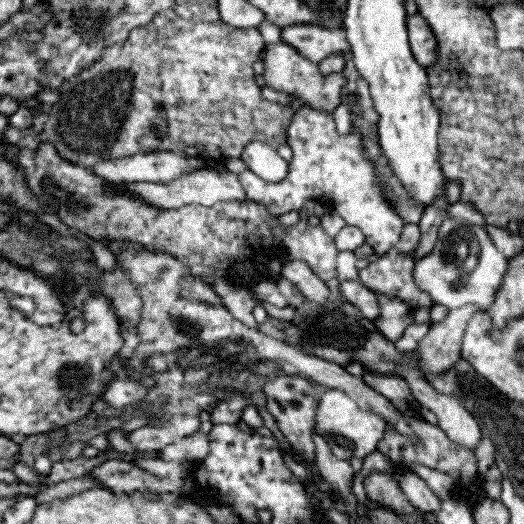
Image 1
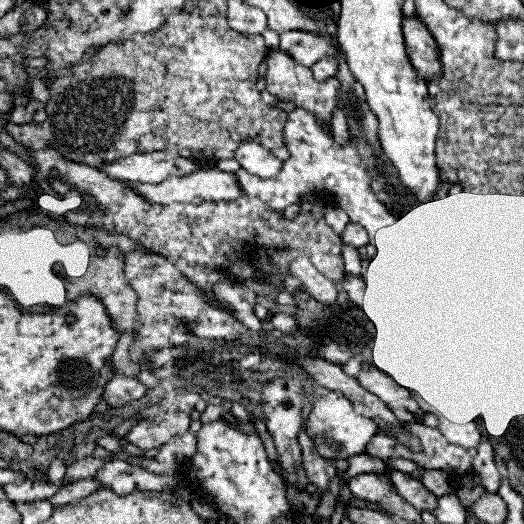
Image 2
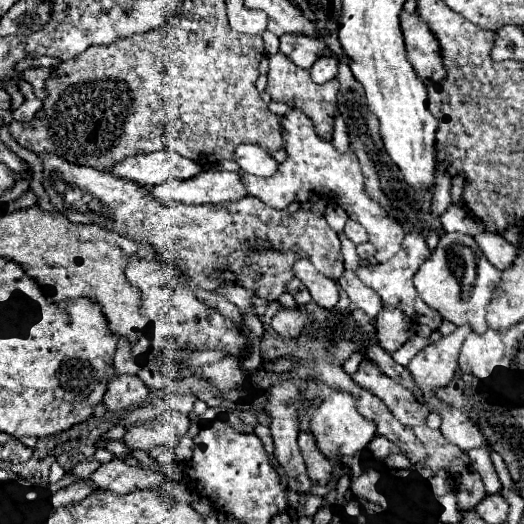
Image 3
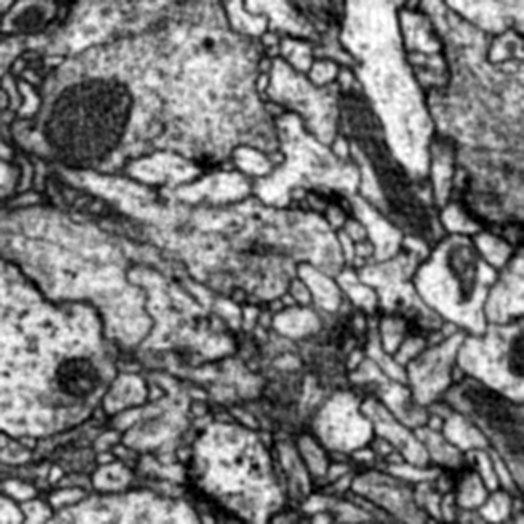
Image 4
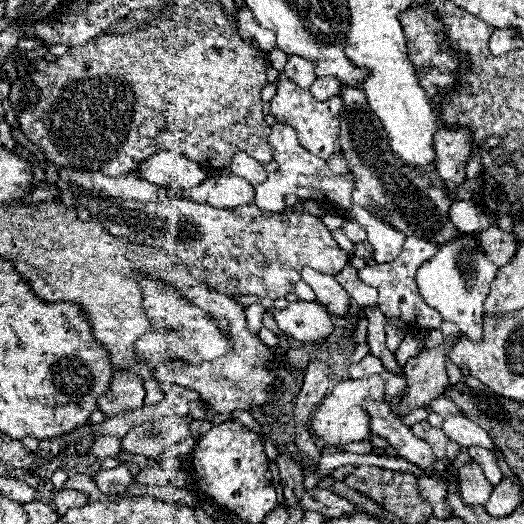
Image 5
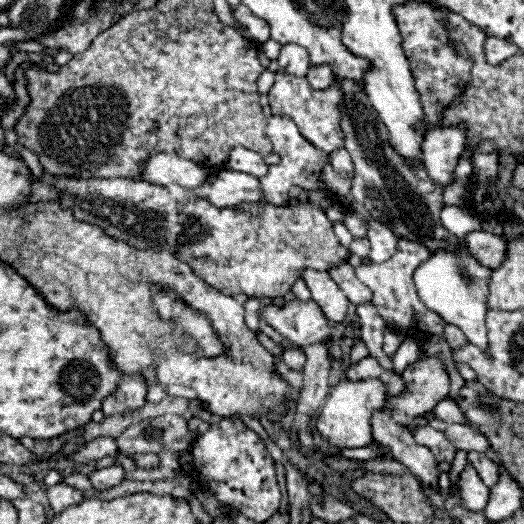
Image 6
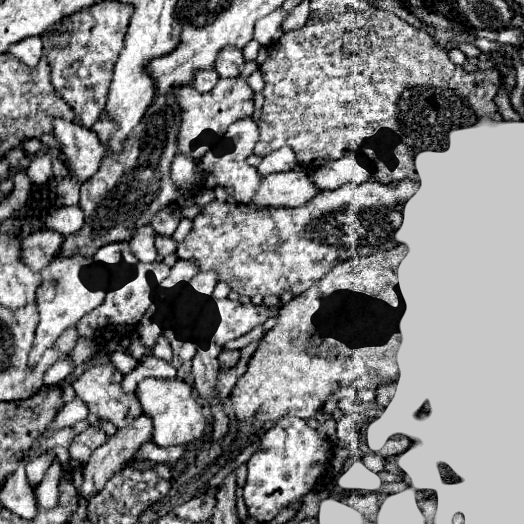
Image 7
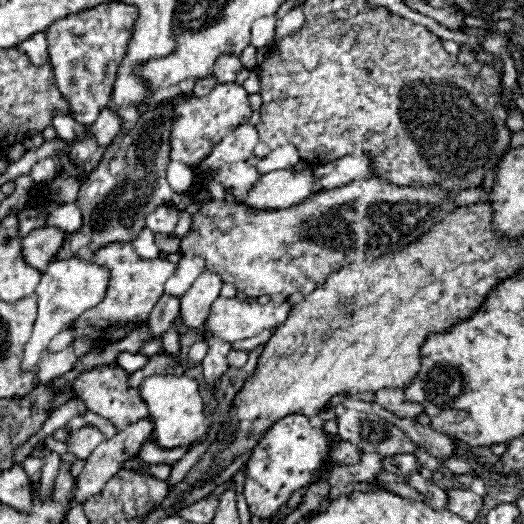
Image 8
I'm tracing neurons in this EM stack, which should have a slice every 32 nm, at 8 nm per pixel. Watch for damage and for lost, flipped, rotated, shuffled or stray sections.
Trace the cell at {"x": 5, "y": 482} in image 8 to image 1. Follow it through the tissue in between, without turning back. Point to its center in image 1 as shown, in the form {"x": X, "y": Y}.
{"x": 493, "y": 515}

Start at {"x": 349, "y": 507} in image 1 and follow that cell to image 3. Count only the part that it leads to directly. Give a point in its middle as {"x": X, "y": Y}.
{"x": 319, "y": 467}

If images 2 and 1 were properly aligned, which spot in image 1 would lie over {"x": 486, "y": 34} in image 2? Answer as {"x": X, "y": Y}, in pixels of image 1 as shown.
{"x": 483, "y": 24}

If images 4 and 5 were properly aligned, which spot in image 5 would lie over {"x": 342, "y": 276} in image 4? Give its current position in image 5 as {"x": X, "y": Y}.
{"x": 345, "y": 277}

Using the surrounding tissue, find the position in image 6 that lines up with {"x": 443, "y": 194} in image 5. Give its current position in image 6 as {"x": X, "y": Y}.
{"x": 433, "y": 196}

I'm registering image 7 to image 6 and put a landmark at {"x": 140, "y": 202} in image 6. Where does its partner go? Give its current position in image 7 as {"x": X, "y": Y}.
{"x": 383, "y": 202}

